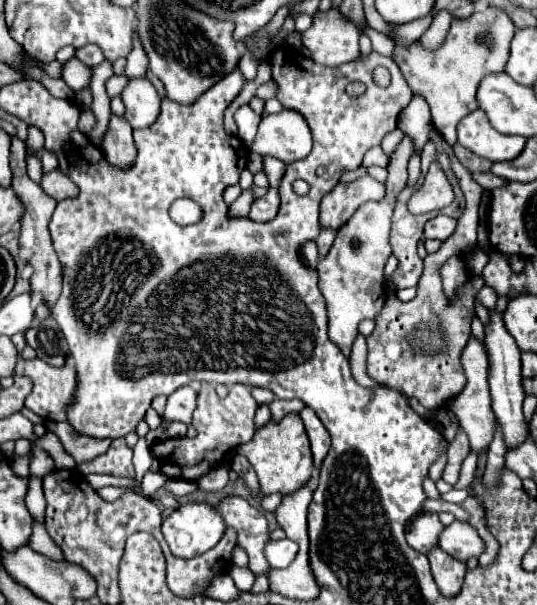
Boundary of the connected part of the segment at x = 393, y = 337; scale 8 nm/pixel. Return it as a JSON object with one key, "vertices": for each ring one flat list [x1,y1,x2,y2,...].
{"vertices":[[452,155,452,169,458,177,458,183,466,195,466,211,458,219,454,235,442,241,438,253,426,257,424,273,418,281,418,295,402,303,396,295,386,299,382,313,376,317,376,329,366,339,368,341,368,377,376,383,394,387,408,397,418,397,420,403,428,409,446,407,448,401,464,389,464,369,460,363,460,353,470,339,470,323,474,317,474,295,482,289,482,277,470,277,464,291,456,301,448,301,442,293,440,283,440,263,448,261,452,255,462,255,476,247,476,229,478,229,478,203,484,189,472,179,470,171,458,163]]}

